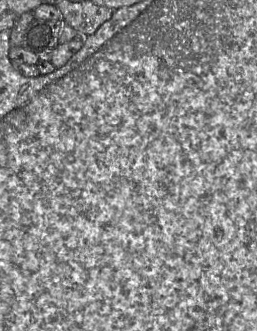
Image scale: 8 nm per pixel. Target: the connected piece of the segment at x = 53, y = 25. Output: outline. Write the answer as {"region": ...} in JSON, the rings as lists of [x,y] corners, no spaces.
{"region":[[[34,19],[23,37],[23,47],[38,55],[45,49],[55,49],[59,44],[59,36],[64,25],[63,19]]]}

